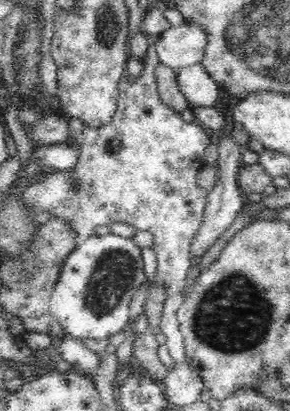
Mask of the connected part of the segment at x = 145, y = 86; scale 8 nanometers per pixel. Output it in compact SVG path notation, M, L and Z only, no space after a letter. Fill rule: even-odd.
M151 45L149 57L142 59L144 69L135 83L128 82L124 77L119 84L119 99L113 118L106 125L93 126L82 118L68 117L72 126L72 137L81 147L80 164L72 172L54 171L48 173L44 181L32 185L24 197L32 201L36 207L54 213L54 216L68 218L78 230L81 239L93 235L98 225L110 225L115 221L127 222L137 230L150 231L154 235L153 250L157 255L157 268L154 273L154 284L165 291L165 305L161 331L168 334L166 343L169 353L179 365L187 364L186 344L182 330L179 328L178 310L190 297L188 287L188 271L190 271L190 238L198 231L202 223L209 191L198 187L197 175L204 164L204 153L214 139L213 132L195 120L184 121L178 112L168 106L159 91L155 75L157 63L160 61L157 49ZM78 176L84 184L84 189L73 193L71 179Z

